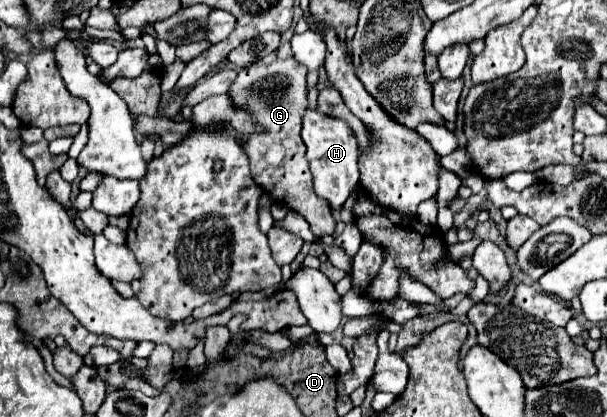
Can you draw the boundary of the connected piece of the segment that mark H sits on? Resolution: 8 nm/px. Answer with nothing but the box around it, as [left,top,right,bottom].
[303,112,359,210]

